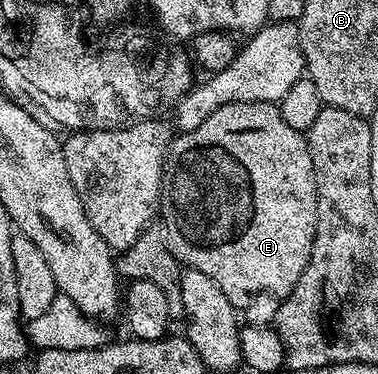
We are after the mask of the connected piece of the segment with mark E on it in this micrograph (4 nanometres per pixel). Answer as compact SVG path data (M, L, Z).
M276 103L272 104L228 104L203 126L195 126L195 130L180 133L170 143L169 155L165 158L165 173L161 179L161 203L159 205L160 219L165 219L163 231L169 241L169 248L177 260L185 268L203 270L207 278L211 278L227 294L227 298L232 302L233 307L241 310L252 296L257 296L260 292L270 292L276 298L284 298L299 282L307 262L311 258L311 250L315 242L317 233L317 183L315 182L315 170L311 162L311 150L309 149L308 139L299 130L291 130L287 122L283 122L283 114Z

